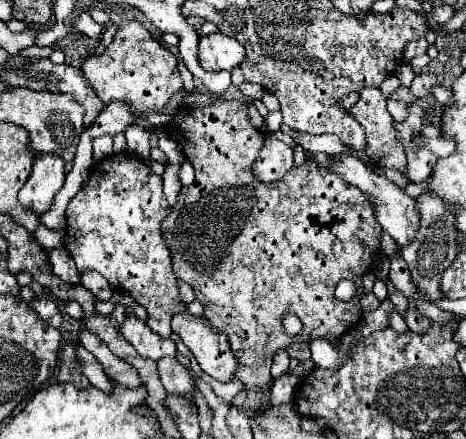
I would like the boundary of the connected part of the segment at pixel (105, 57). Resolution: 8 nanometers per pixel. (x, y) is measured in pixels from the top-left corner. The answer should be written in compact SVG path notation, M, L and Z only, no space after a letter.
M137 19L125 21L115 33L107 51L103 55L87 57L81 71L103 103L129 103L135 113L163 111L169 103L169 93L177 93L183 85L177 69L177 57L163 47Z

